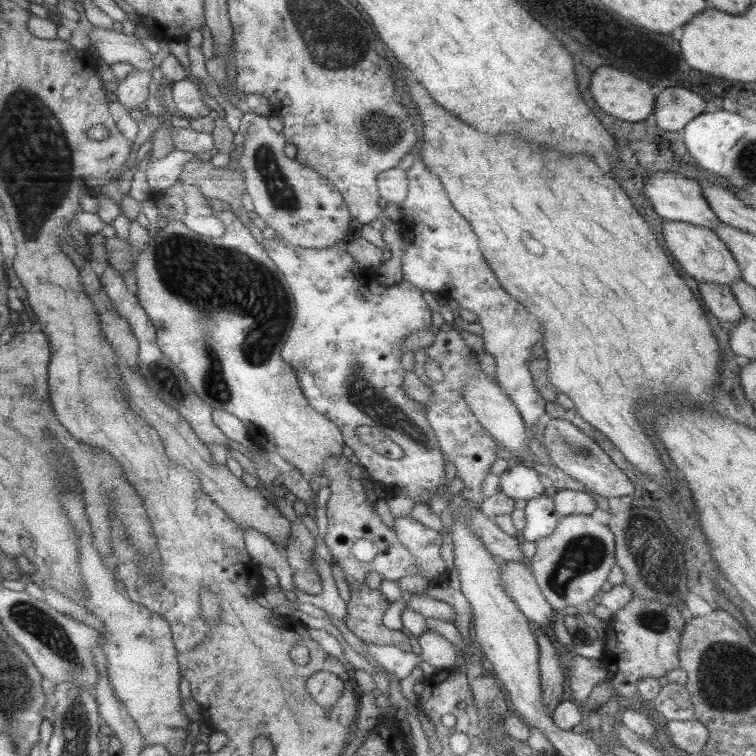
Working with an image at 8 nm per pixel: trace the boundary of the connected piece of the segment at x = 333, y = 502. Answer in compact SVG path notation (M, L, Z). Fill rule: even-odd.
M330 456L326 458L324 465L324 474L329 478L329 495L325 501L323 511L326 513L327 532L322 542L326 545L332 560L337 563L345 576L345 582L349 590L357 590L365 582L366 572L373 571L379 574L383 580L396 582L399 578L405 576L418 576L420 570L416 567L416 560L412 554L403 546L395 536L393 529L386 527L375 513L375 507L372 508L365 501L365 489L361 487L361 481L351 479L347 476L346 470L351 466L347 457ZM357 540L370 540L376 548L375 556L369 562L357 560L352 555L353 544Z

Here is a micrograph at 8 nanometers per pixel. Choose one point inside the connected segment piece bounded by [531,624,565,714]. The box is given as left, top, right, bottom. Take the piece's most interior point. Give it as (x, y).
(552, 676)

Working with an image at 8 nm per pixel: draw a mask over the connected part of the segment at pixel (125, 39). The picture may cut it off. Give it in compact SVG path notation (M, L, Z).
M93 26L88 37L90 44L96 48L94 56L101 58L108 65L127 62L132 68L149 72L154 67L152 54L146 51L139 38L124 34L117 26L112 29Z

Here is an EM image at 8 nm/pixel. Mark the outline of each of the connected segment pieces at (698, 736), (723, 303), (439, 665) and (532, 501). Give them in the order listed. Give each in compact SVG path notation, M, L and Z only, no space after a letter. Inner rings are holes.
M693 718L689 720L668 720L663 730L671 744L680 753L693 754L699 752L708 737L707 727Z
M697 282L697 288L709 313L723 321L727 328L735 326L745 316L741 307L737 305L729 285Z
M426 630L416 636L422 660L436 669L446 669L457 665L457 649L445 639L441 632Z
M547 491L526 500L523 508L526 523L519 531L521 540L534 542L536 538L548 535L555 528L560 516L554 510L551 493Z

